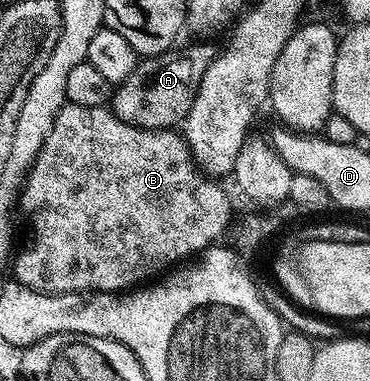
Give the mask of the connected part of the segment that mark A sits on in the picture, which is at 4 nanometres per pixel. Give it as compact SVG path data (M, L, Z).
M210 42L194 43L198 44L192 45L187 52L171 50L139 59L136 70L128 74L123 84L115 87L112 97L114 116L137 128L173 129L181 125L192 110L194 95L216 55L216 48Z

